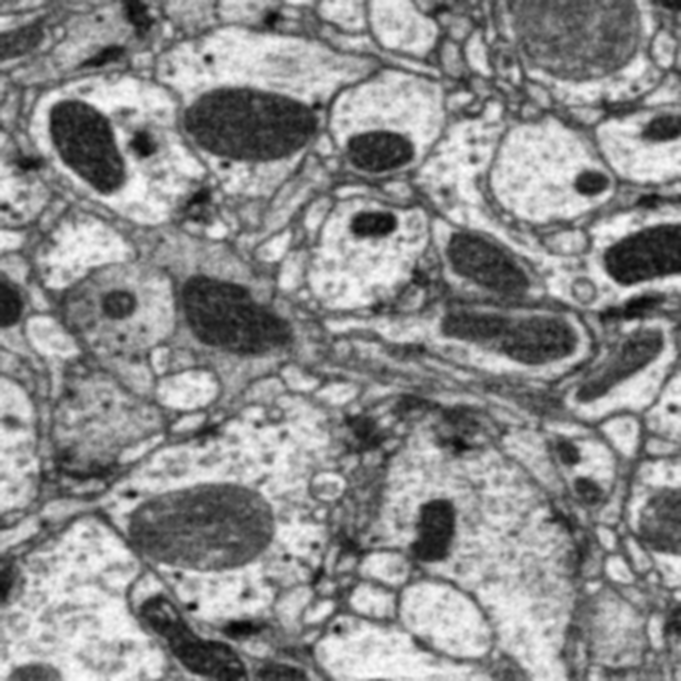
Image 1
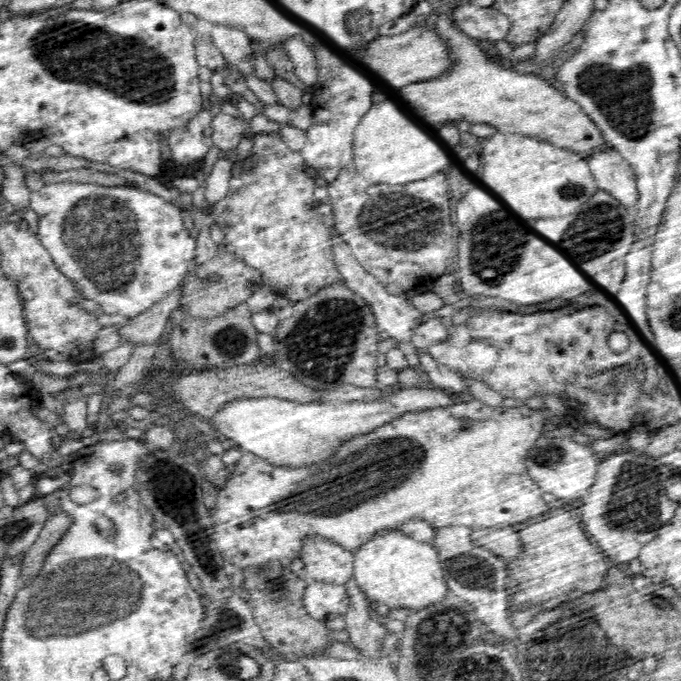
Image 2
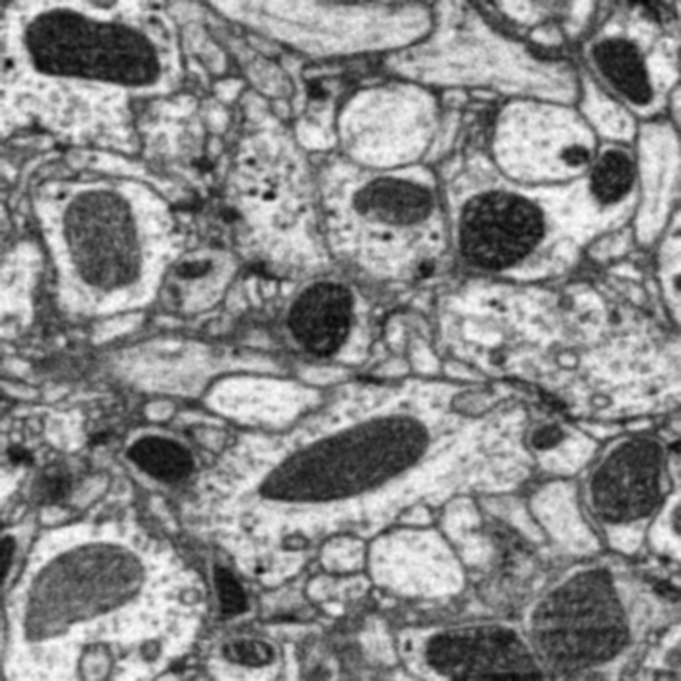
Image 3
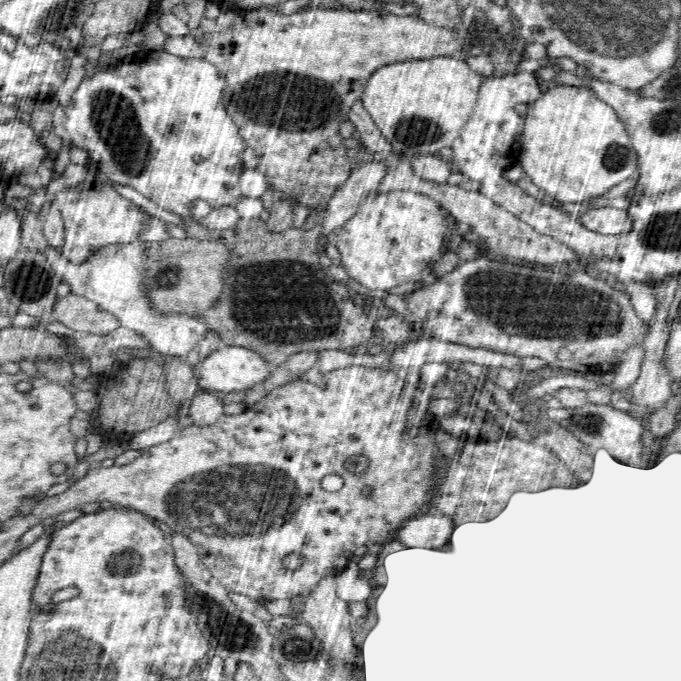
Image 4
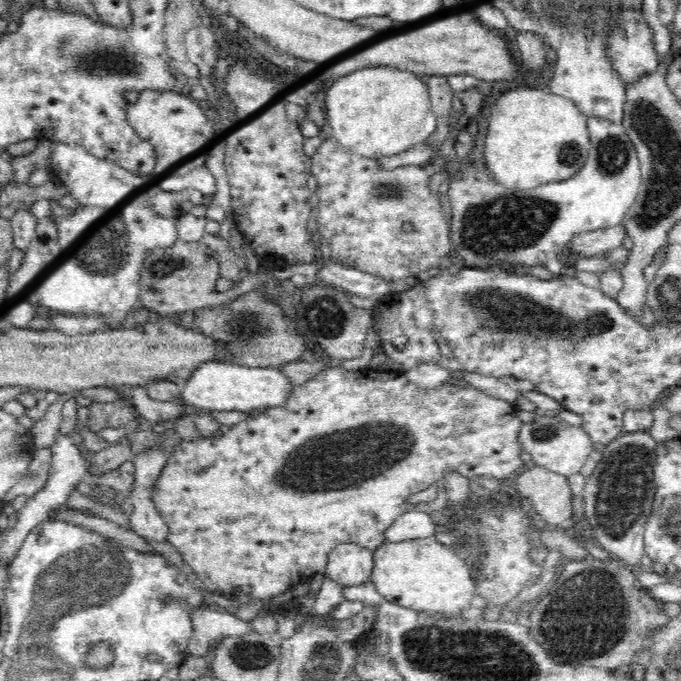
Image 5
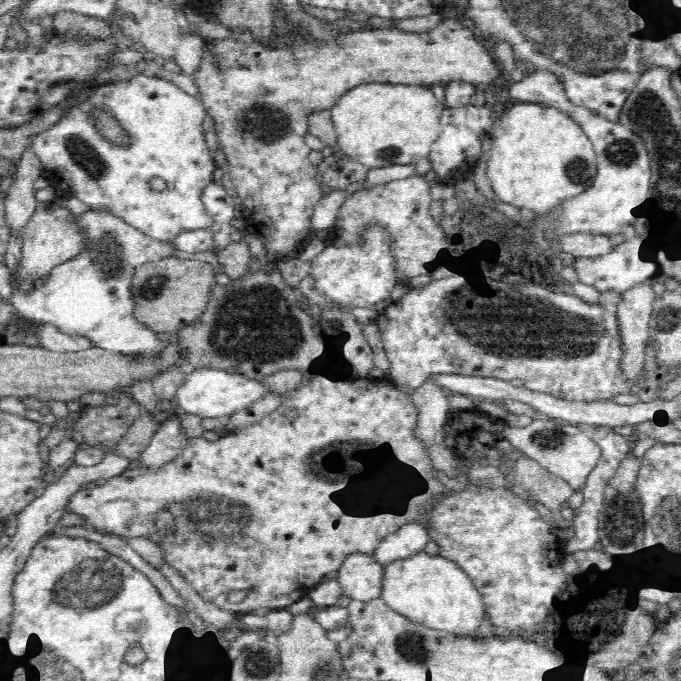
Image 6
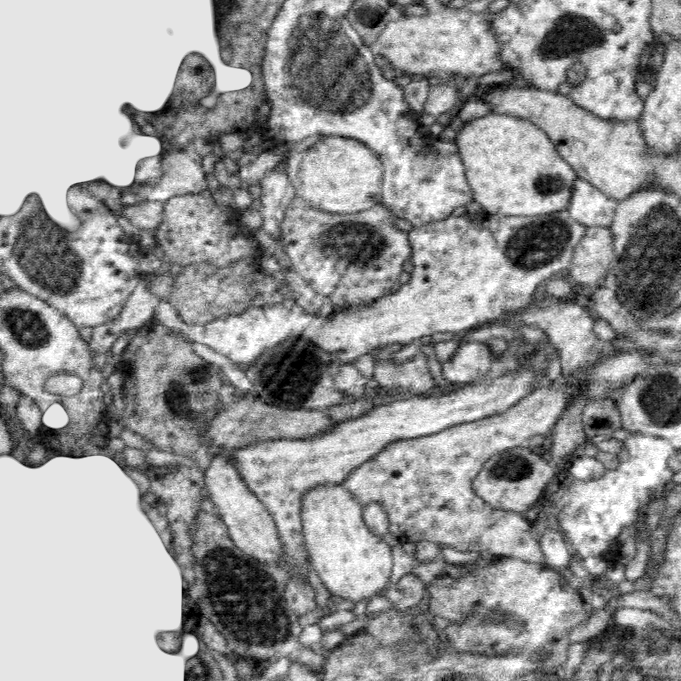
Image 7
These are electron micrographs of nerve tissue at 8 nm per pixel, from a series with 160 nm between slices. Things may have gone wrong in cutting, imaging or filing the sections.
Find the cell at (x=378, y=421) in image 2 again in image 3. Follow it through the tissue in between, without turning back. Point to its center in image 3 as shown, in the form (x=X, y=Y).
(x=249, y=401)

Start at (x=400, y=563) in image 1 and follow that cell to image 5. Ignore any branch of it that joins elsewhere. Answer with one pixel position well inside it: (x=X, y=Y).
(x=413, y=525)

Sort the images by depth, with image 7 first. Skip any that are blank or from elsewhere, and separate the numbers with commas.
7, 2, 3, 5, 6, 4, 1

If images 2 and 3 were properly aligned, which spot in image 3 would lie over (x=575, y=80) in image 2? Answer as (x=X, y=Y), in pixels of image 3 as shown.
(x=580, y=41)

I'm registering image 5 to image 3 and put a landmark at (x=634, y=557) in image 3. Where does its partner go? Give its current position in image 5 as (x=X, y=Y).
(x=633, y=555)

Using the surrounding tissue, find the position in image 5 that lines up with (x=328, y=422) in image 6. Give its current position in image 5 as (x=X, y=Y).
(x=325, y=417)

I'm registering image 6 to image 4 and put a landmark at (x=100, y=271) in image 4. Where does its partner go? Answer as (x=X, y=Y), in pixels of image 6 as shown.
(x=69, y=293)

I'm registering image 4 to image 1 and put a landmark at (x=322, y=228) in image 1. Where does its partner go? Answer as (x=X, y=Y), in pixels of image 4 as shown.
(x=354, y=206)

